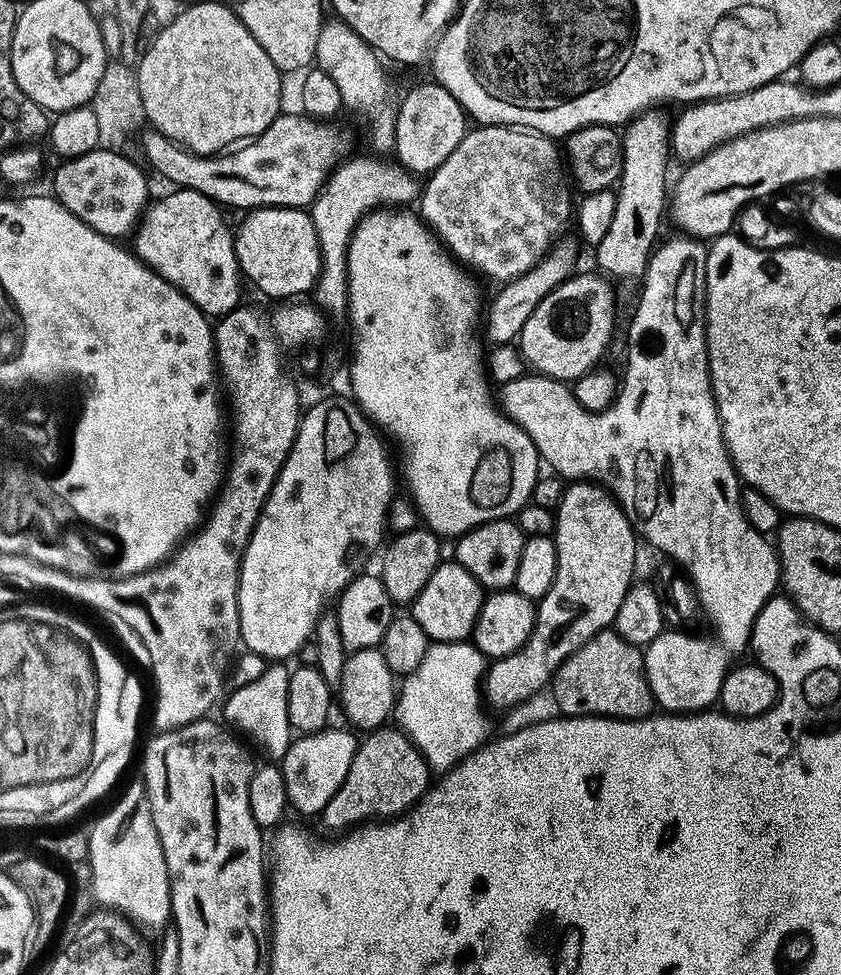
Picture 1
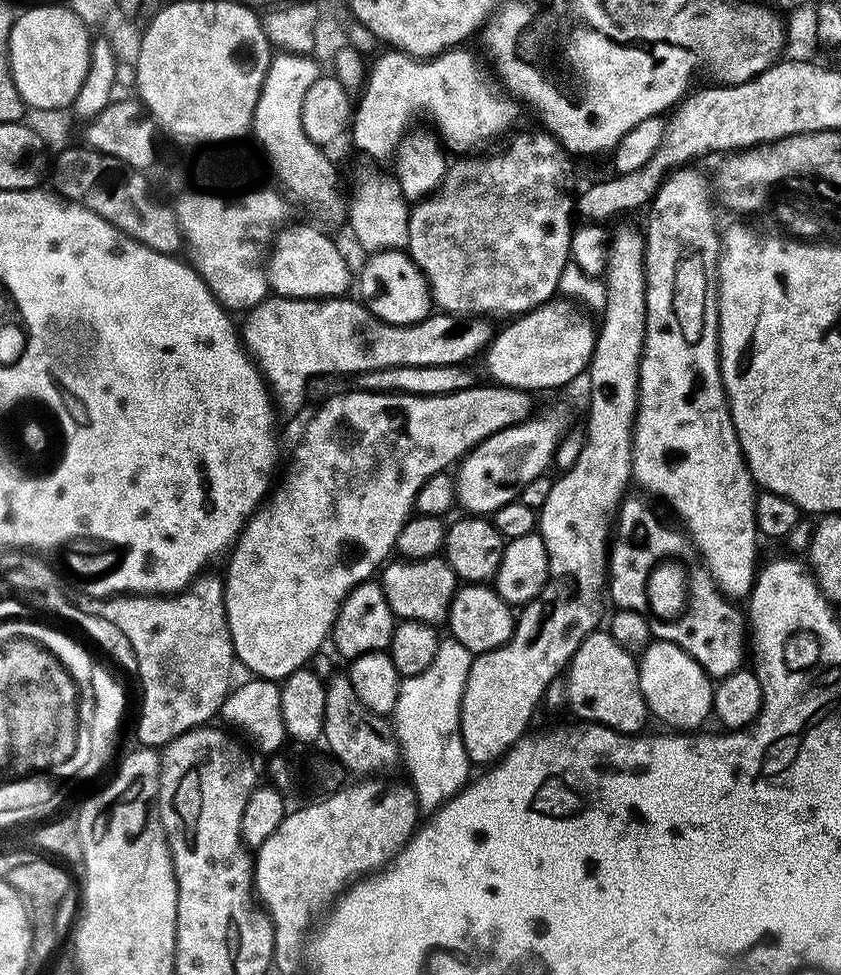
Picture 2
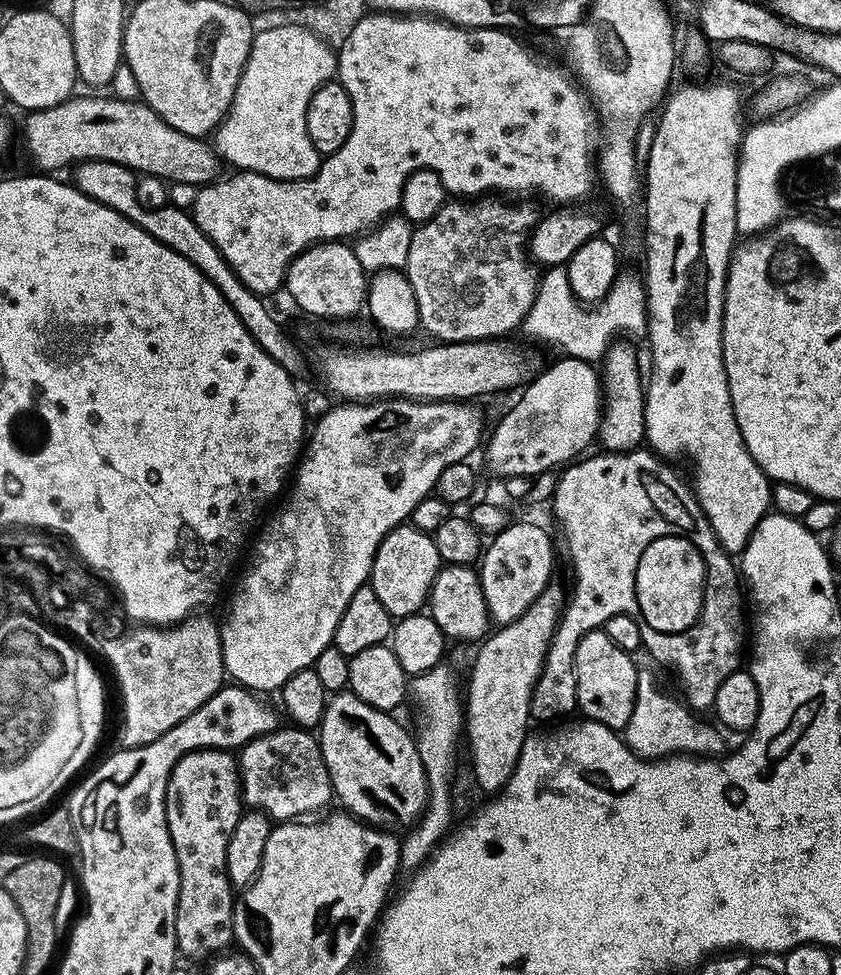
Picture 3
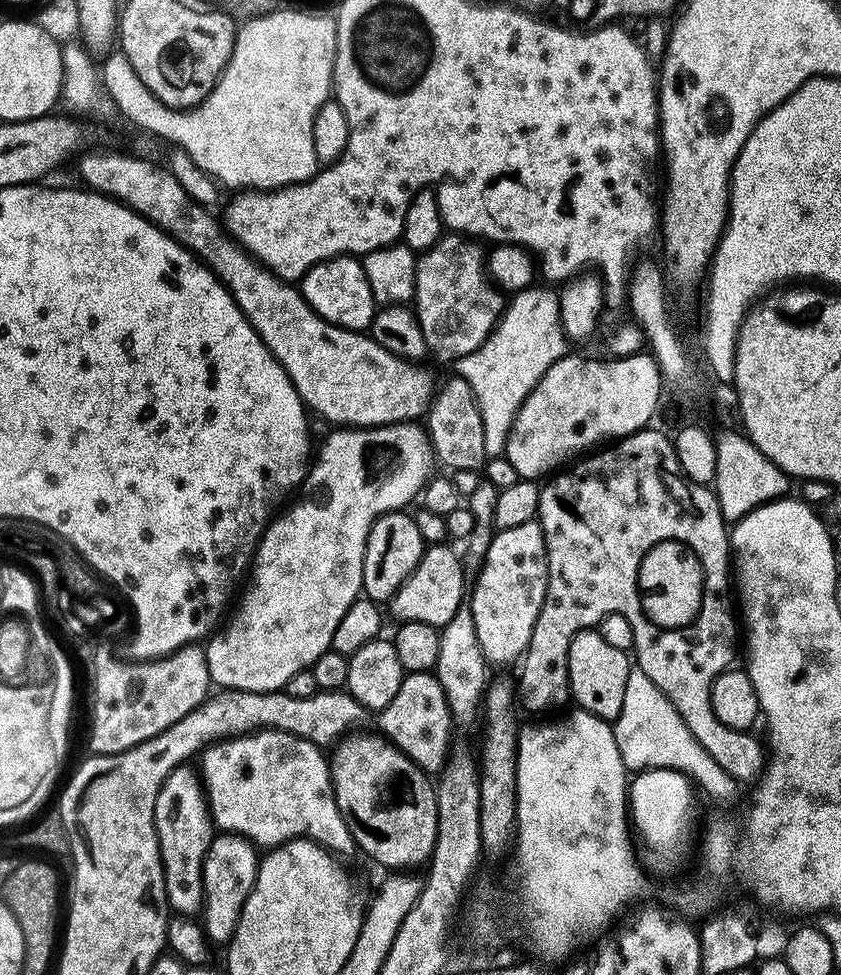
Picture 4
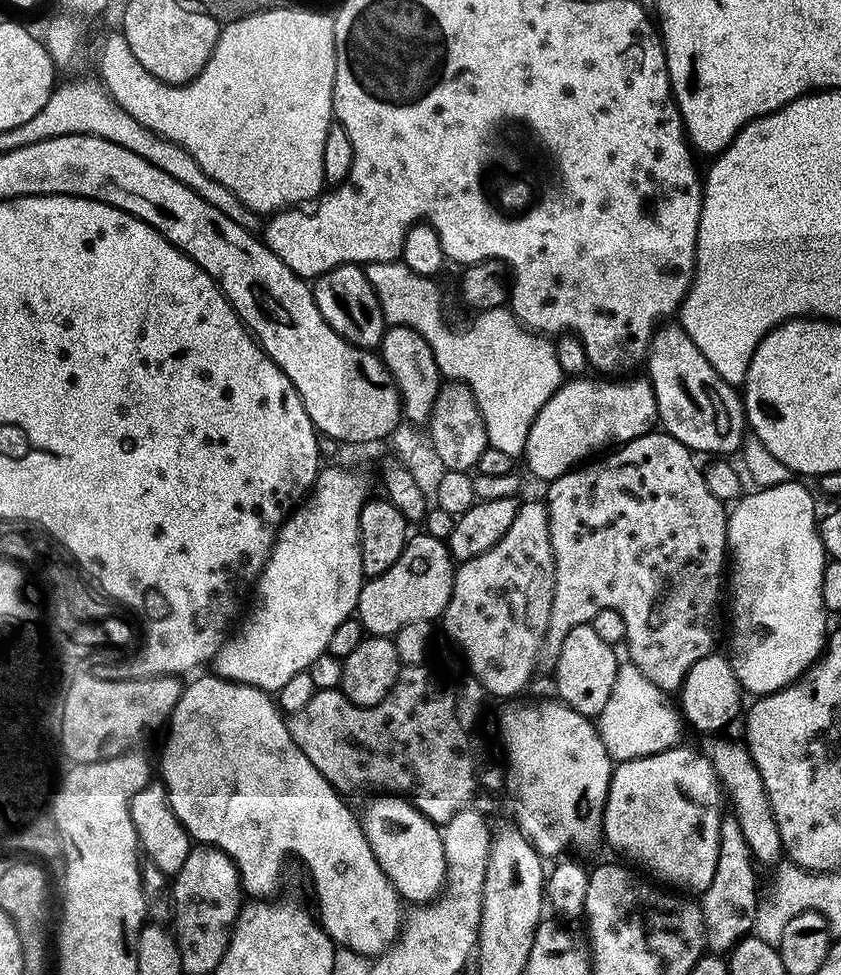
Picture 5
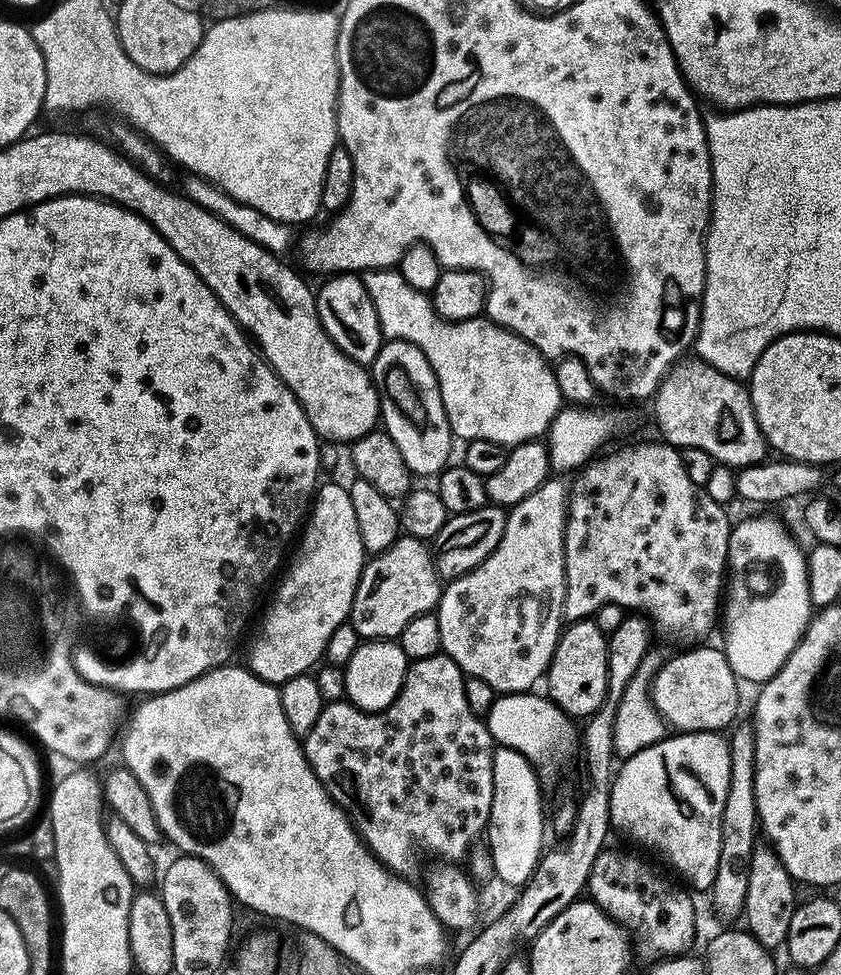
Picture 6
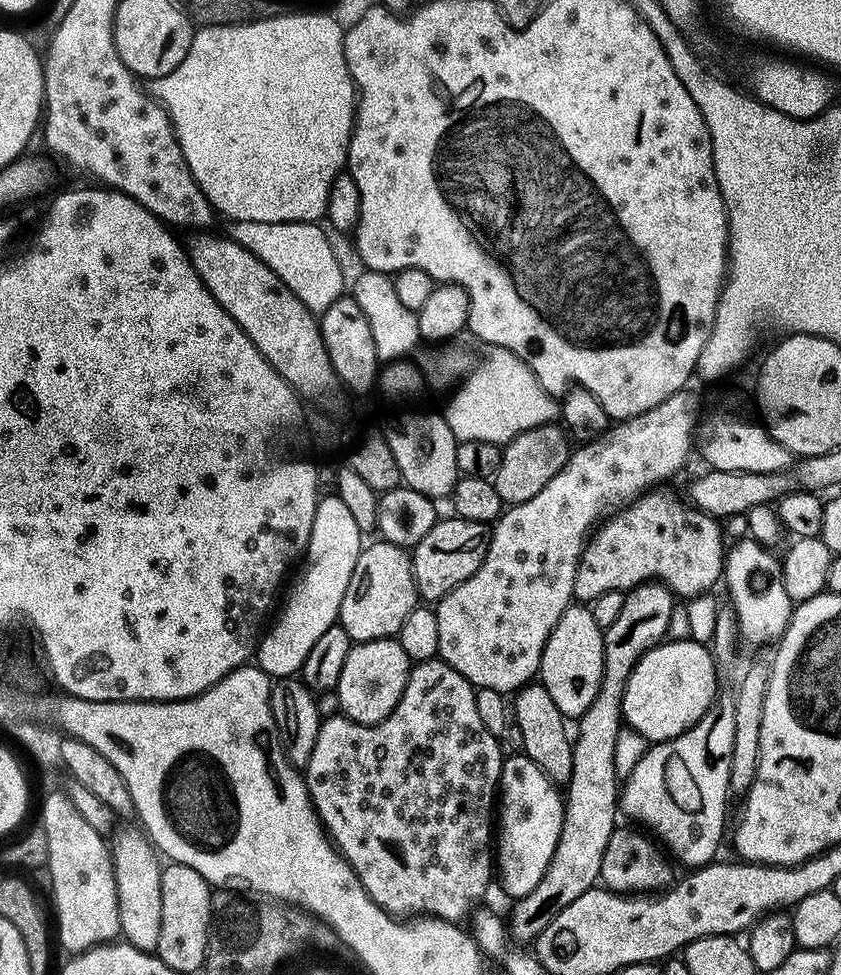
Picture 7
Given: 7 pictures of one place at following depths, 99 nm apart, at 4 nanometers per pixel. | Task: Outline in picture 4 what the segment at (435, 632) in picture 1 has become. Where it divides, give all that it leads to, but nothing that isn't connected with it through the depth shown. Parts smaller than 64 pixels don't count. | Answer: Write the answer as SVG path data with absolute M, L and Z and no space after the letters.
M404 510L387 512L376 519L374 526L370 526L370 534L366 538L366 554L362 558L362 582L364 583L362 592L369 600L377 602L391 601L392 596L398 590L398 586L402 586L404 579L416 569L422 558L426 545L422 534L418 534L415 515L409 514L407 516L408 514Z

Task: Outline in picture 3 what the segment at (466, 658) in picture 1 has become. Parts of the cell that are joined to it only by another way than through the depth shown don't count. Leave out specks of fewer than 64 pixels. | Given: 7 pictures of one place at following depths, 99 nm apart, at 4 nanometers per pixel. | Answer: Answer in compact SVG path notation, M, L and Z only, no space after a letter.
M442 662L415 677L410 684L410 700L420 711L420 733L417 731L414 739L428 779L428 804L400 842L400 866L408 874L415 873L428 861L453 827L452 775L456 772L456 735L462 732L462 696L456 693L456 676L447 663Z

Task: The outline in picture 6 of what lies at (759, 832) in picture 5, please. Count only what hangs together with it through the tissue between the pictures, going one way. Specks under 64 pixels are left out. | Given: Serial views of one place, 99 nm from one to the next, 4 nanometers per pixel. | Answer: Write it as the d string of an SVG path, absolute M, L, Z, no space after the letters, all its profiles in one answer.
M757 846L750 858L750 886L746 886L746 902L742 913L745 920L746 930L758 942L769 950L784 948L784 939L790 930L790 918L794 918L794 910L798 903L796 897L798 885L792 879L792 875L782 866L771 846Z

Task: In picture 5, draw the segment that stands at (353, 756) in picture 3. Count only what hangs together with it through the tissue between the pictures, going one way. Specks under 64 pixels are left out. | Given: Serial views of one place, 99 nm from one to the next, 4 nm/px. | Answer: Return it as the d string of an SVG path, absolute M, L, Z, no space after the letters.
M376 794L373 797L362 811L362 823L370 850L374 850L374 858L378 858L378 866L382 866L401 901L408 903L409 900L412 906L432 903L445 886L443 831L403 795Z

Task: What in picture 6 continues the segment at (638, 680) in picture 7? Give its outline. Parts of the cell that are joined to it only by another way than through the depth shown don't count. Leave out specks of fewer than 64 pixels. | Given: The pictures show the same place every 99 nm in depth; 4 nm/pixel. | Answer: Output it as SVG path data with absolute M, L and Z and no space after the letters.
M692 646L689 647L692 648L689 652L680 652L677 656L672 657L668 656L651 680L652 704L665 725L677 733L720 732L724 730L724 727L727 729L737 719L737 717L735 718L736 711L740 708L741 685L737 681L734 670L730 670L730 662L724 657L723 651L719 647L700 647L704 646Z

